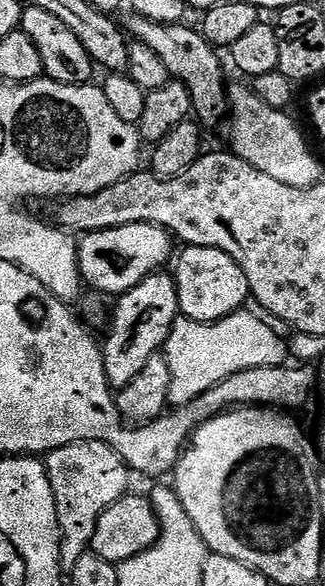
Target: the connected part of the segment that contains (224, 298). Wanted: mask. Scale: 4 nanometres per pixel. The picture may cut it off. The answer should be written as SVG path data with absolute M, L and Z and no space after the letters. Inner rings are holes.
M189 245L181 248L175 258L174 276L180 316L189 317L200 325L214 323L218 319L226 319L231 313L241 312L250 300L246 275L242 267L226 251L218 251L214 247L198 247Z

